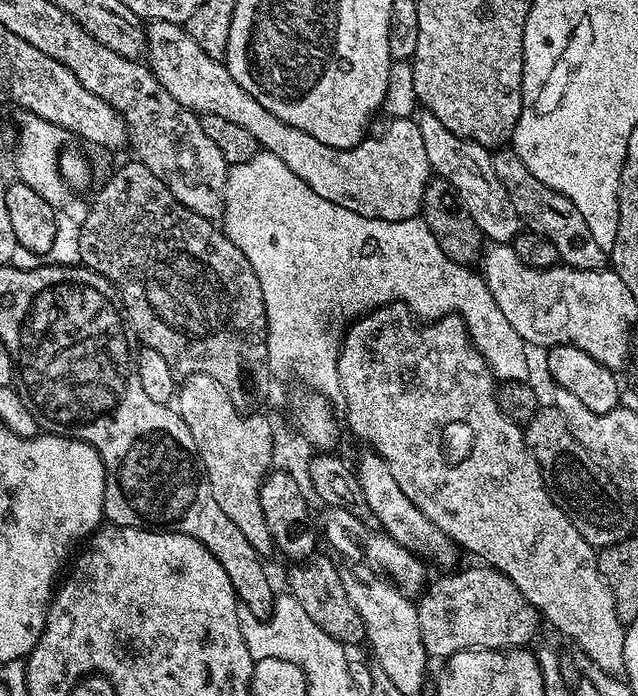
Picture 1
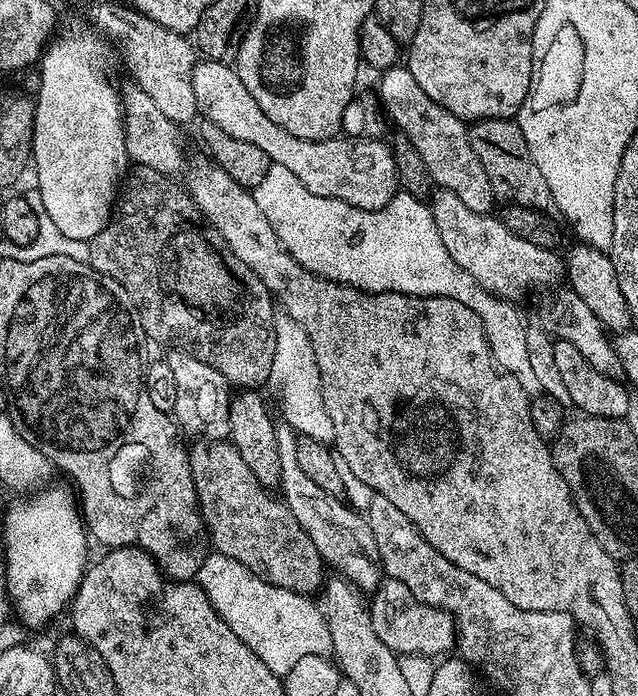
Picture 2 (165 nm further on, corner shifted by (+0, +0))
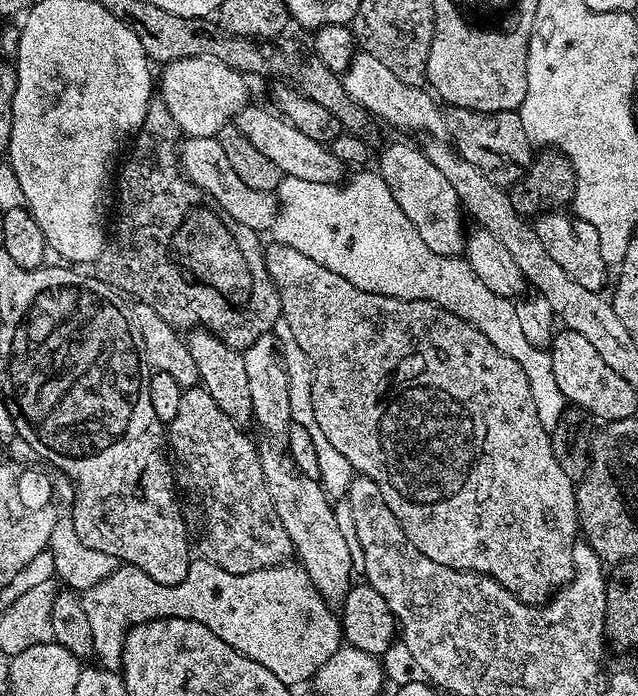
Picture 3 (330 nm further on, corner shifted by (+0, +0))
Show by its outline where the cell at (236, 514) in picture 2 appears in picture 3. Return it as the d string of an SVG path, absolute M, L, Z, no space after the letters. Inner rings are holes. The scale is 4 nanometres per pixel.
M202 386L184 389L178 414L174 414L172 421L166 425L166 444L174 461L179 495L186 501L191 543L203 559L230 574L250 574L256 568L276 568L289 563L294 556L290 534L286 534L282 518L278 518L274 498L270 490L266 490L258 444L244 432L247 431L241 425L218 410L218 402L214 402Z

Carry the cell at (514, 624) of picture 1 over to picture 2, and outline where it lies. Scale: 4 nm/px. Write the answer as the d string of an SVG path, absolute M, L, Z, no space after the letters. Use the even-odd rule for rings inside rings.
M391 578L381 579L370 596L370 611L374 634L390 646L390 650L401 657L436 656L443 657L456 648L456 622L449 612L423 604L402 582Z

